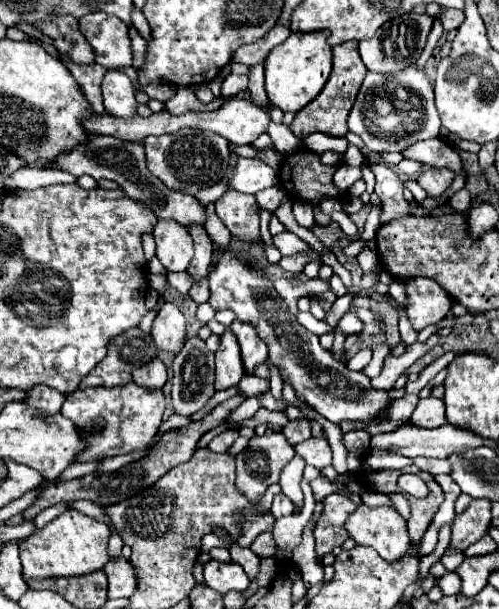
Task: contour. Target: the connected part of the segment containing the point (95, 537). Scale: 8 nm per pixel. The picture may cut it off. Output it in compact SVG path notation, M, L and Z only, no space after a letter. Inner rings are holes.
M65 511L53 521L49 521L43 529L35 531L27 537L25 543L19 545L23 579L47 579L47 577L71 577L71 575L87 575L103 569L109 563L109 535L111 529L107 523L87 517L79 511Z

